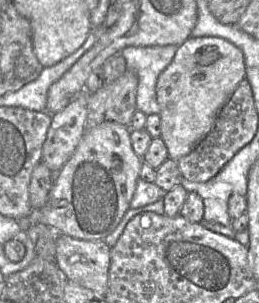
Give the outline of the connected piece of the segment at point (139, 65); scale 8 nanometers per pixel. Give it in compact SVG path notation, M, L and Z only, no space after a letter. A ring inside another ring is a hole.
M128 46L119 54L126 60L127 69L138 79L137 110L144 114L160 115L157 103L156 84L161 72L172 62L179 46Z

